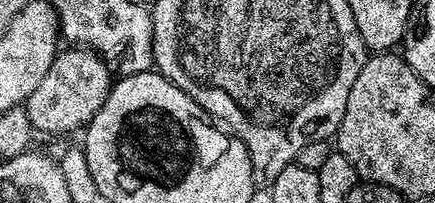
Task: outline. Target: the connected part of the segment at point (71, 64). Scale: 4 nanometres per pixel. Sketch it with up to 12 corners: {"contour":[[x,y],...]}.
{"contour":[[58,51],[23,107],[38,132],[84,129],[109,96],[110,65]]}

